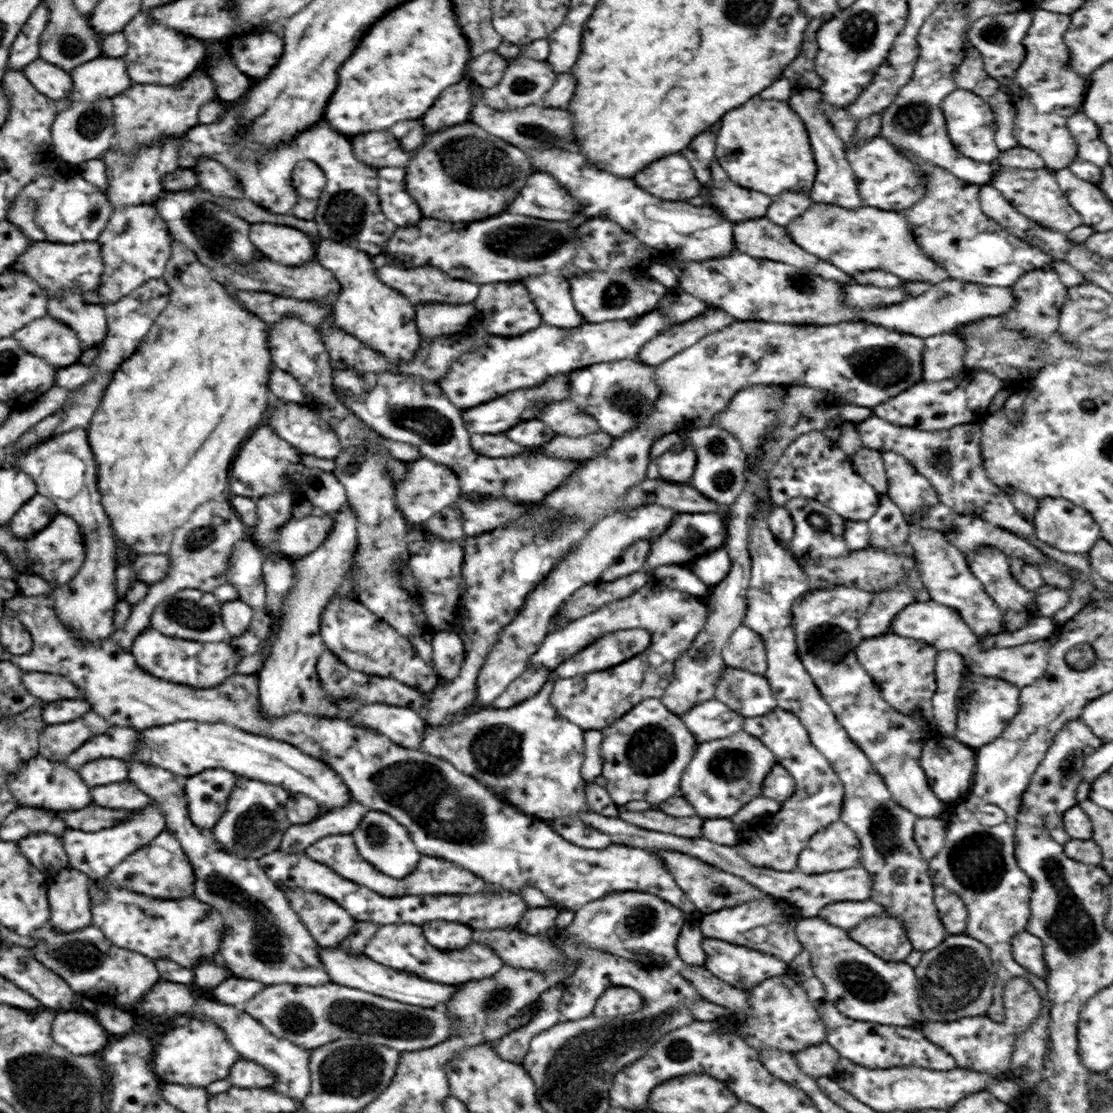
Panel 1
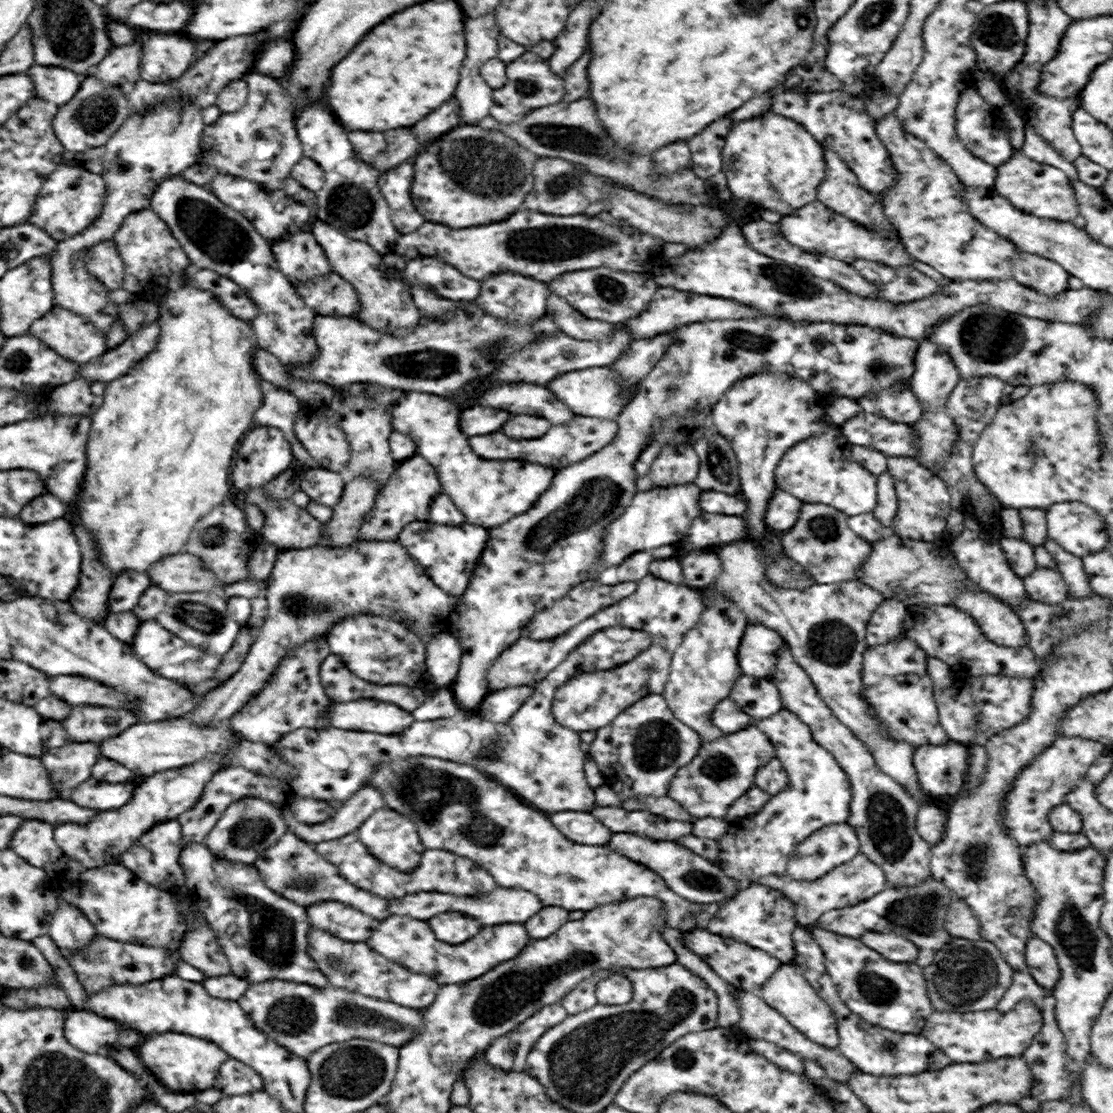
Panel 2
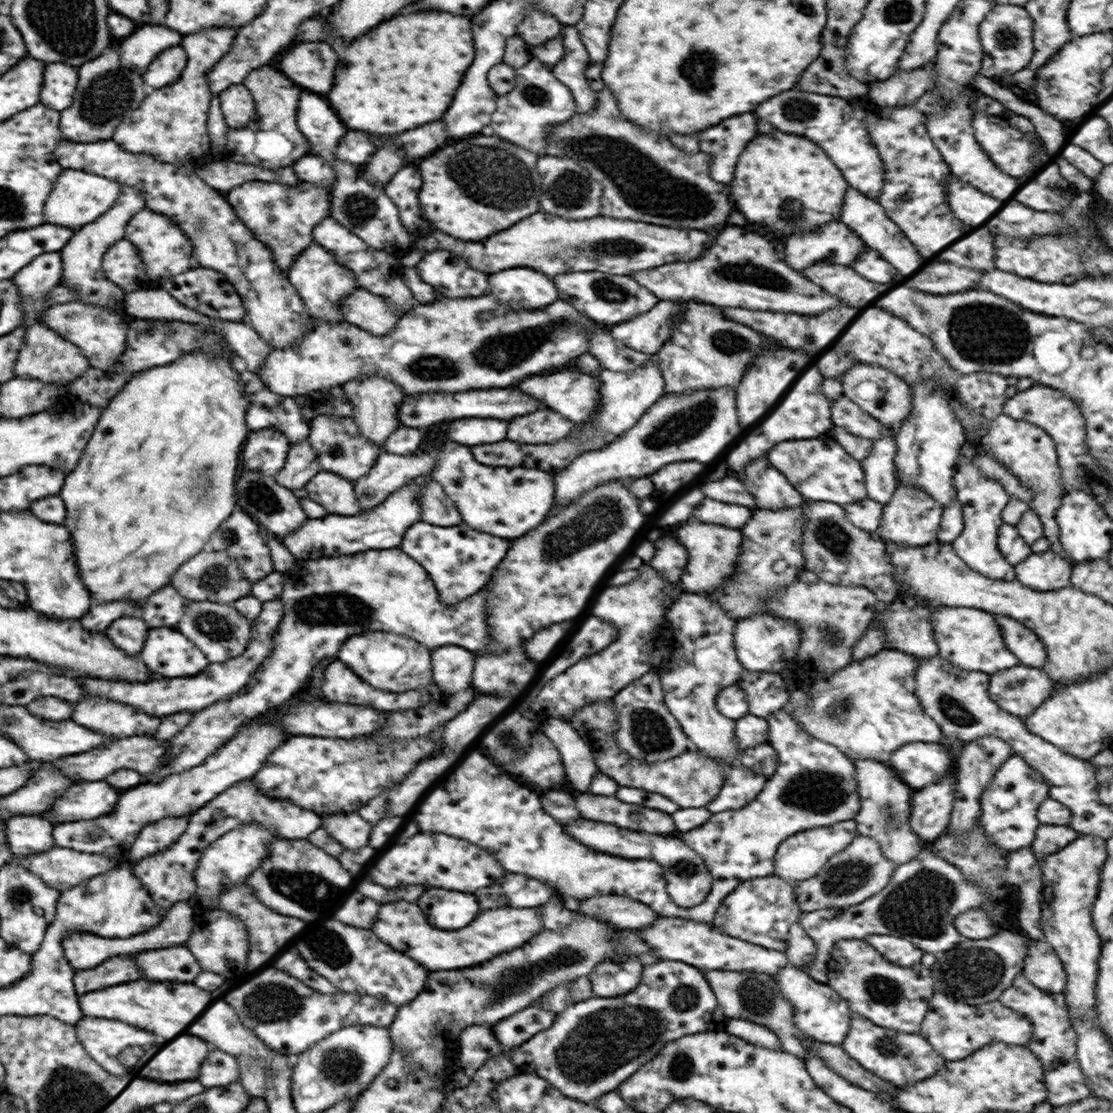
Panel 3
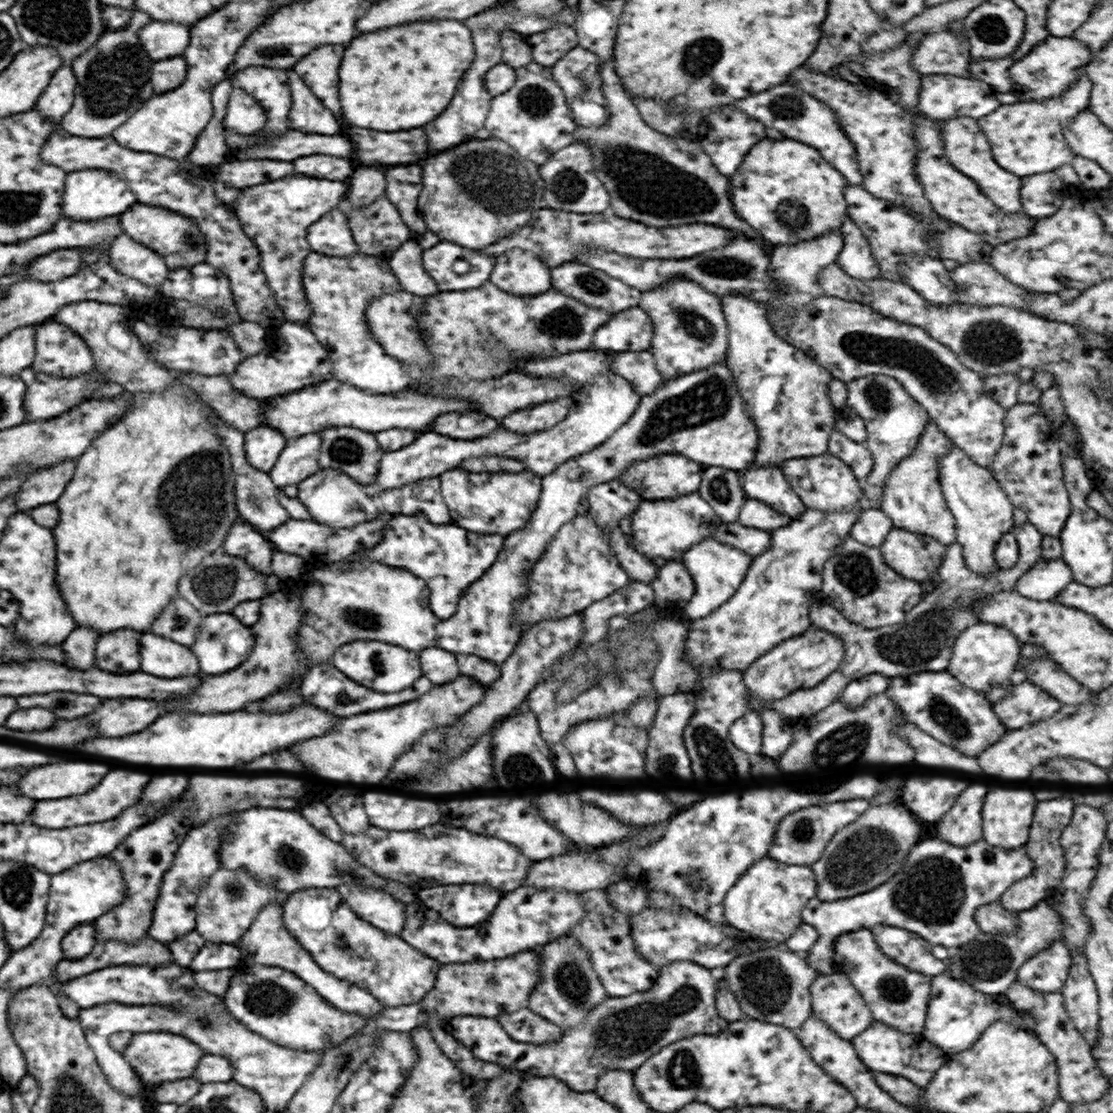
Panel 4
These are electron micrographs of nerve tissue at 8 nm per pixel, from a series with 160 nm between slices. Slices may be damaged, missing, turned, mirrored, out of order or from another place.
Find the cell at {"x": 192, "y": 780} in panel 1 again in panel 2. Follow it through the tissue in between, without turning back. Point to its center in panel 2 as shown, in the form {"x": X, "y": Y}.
{"x": 229, "y": 784}

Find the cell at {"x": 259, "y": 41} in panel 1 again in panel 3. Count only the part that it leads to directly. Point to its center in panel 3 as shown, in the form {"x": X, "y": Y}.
{"x": 312, "y": 66}

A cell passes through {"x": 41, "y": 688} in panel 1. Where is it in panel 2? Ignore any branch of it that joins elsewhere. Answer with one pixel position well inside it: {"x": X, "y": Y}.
{"x": 76, "y": 691}

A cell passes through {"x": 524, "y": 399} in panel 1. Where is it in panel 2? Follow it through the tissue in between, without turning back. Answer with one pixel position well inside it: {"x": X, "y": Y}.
{"x": 478, "y": 421}

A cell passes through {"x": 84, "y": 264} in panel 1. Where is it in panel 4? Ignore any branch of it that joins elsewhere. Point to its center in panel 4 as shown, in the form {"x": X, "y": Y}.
{"x": 132, "y": 258}

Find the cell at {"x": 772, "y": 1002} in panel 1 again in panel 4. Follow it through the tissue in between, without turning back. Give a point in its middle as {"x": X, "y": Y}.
{"x": 834, "y": 1000}

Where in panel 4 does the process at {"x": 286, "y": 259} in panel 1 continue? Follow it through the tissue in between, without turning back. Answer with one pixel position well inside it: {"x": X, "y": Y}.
{"x": 339, "y": 289}

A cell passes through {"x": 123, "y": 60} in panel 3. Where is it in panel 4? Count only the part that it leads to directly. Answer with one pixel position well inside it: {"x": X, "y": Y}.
{"x": 160, "y": 40}

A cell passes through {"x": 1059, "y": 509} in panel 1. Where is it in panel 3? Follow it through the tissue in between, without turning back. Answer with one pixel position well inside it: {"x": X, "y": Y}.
{"x": 1084, "y": 530}

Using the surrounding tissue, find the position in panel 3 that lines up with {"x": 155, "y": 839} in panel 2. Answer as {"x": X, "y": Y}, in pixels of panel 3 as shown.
{"x": 162, "y": 846}

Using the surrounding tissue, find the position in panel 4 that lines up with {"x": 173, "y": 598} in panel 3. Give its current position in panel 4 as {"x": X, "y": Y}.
{"x": 168, "y": 607}

